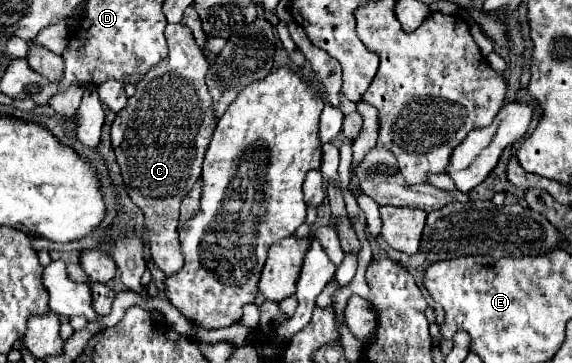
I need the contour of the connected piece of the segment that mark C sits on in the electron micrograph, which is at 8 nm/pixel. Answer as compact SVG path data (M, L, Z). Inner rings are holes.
M167 24L165 36L169 54L145 74L135 94L129 98L127 108L115 116L111 124L111 146L127 194L145 214L151 258L163 274L169 276L183 266L177 234L179 204L183 196L189 194L195 180L201 178L201 164L217 122L213 100L205 84L209 64L191 30L183 24Z

